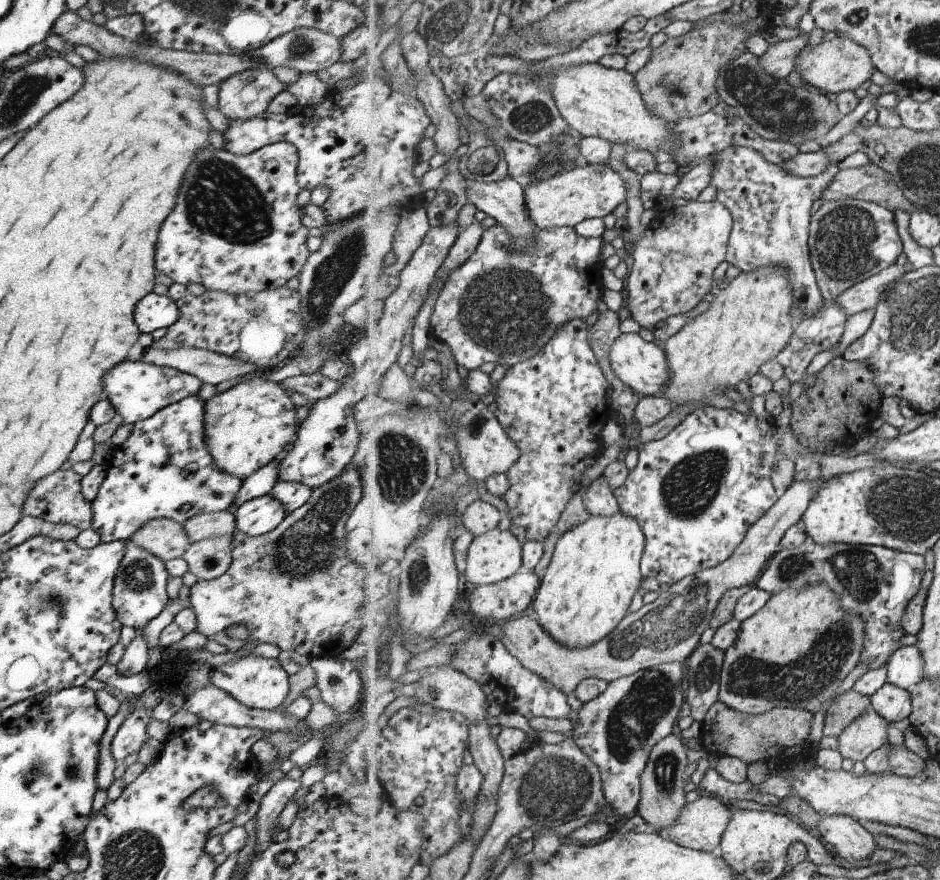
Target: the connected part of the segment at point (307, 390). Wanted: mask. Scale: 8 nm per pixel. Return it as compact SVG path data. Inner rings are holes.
M315 371L309 374L297 374L294 377L287 377L277 383L285 392L289 390L302 394L309 401L316 401L318 398L327 398L335 393L339 383L325 378Z

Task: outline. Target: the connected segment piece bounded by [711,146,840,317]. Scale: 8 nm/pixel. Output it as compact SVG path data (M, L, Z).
M736 146L727 147L715 156L716 167L712 174L712 186L717 190L716 199L730 208L734 217L734 228L730 234L730 246L726 260L739 267L743 272L753 272L776 265L788 269L788 275L794 288L794 306L802 311L802 315L814 317L826 300L818 287L816 272L810 253L810 224L814 218L813 206L822 198L822 194L830 187L840 171L837 163L833 163L825 172L814 177L798 177L784 171L781 165L769 162L754 148Z

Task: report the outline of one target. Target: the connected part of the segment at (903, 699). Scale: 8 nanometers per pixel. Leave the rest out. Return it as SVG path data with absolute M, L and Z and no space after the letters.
M887 683L872 696L872 706L887 722L909 718L913 710L912 694L895 683Z

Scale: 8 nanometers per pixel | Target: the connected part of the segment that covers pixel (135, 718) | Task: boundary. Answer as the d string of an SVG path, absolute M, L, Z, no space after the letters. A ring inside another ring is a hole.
M139 696L134 702L131 714L119 725L110 742L110 753L115 762L122 761L127 754L136 752L148 736L145 725L151 719L151 710L143 710Z

